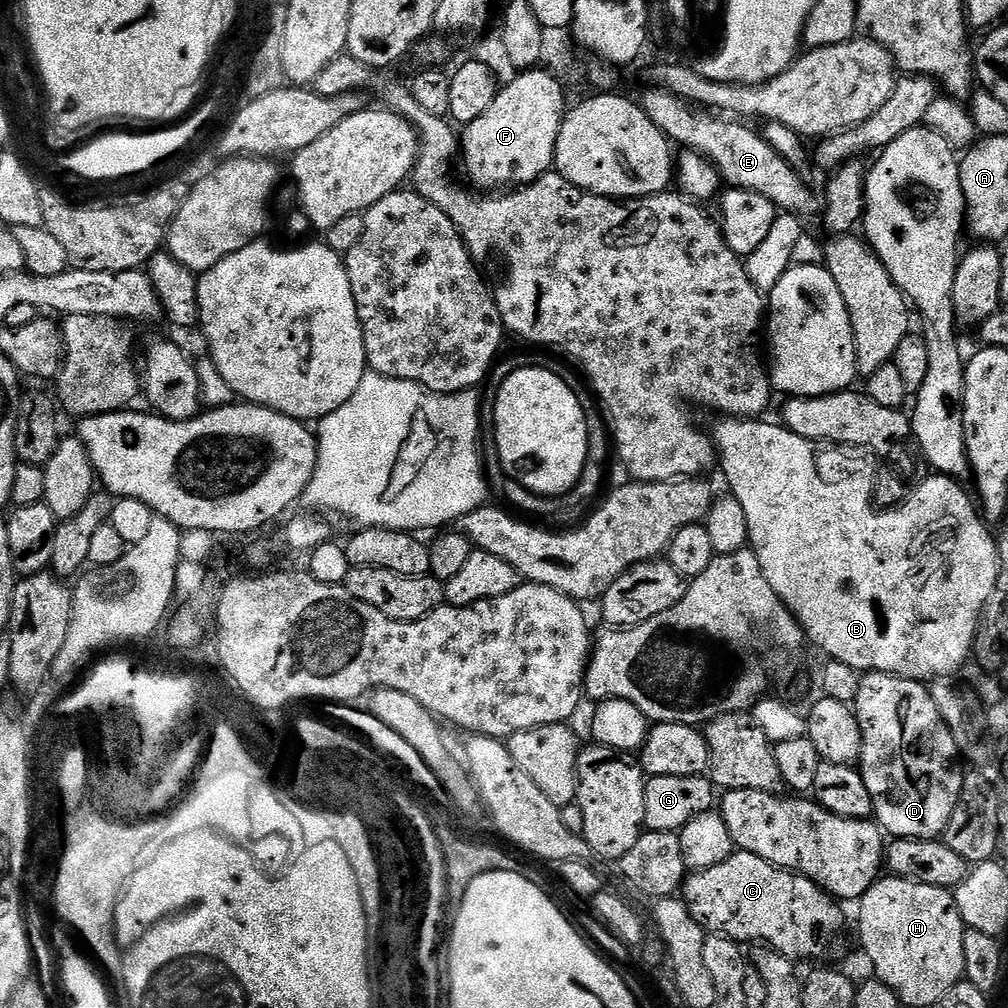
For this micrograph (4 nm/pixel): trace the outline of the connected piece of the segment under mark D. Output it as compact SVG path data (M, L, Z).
M868 670L857 679L856 694L854 697L854 711L858 718L858 726L862 730L862 750L858 761L858 771L860 777L866 782L866 790L870 790L872 799L872 810L874 819L881 829L889 837L909 836L919 840L931 840L939 837L944 830L944 824L948 821L949 814L952 813L952 805L956 803L956 794L958 791L958 772L956 776L956 756L958 749L946 722L942 722L942 714L938 714L938 706L934 706L934 698L931 691L923 688L921 681L907 676L895 676L893 672L875 672Z

